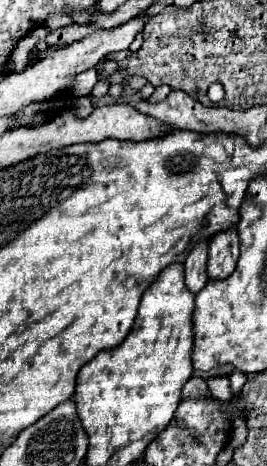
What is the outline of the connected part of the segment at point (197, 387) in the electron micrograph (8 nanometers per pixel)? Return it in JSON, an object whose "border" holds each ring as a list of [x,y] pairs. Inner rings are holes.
{"border":[[[191,376],[191,378],[185,382],[183,390],[181,390],[181,396],[183,396],[183,398],[187,398],[187,396],[205,396],[205,394],[207,394],[207,390],[205,390],[205,380],[199,378],[199,376]]]}

